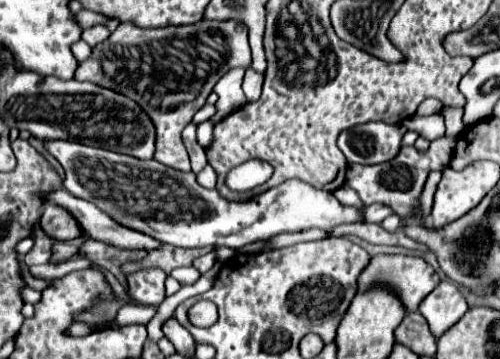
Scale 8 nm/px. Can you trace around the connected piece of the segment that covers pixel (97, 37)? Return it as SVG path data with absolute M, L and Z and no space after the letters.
M95 25L89 29L85 29L81 35L83 41L87 41L91 47L95 47L98 43L101 43L108 39L110 32L107 27L103 25Z

